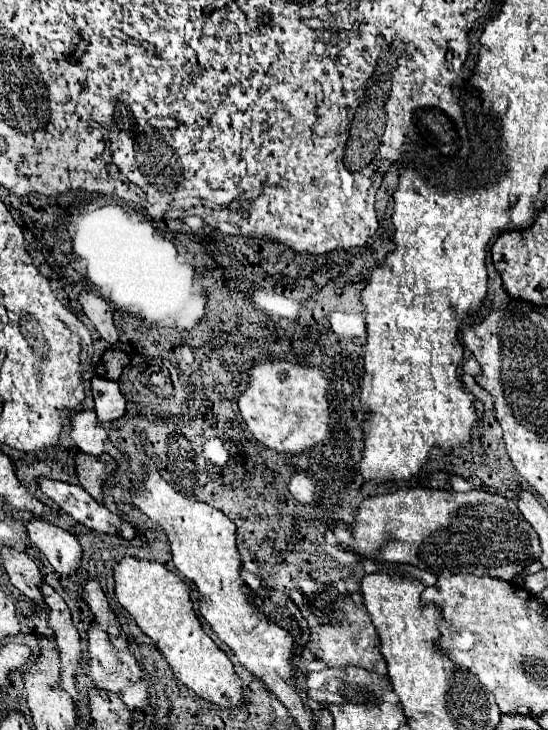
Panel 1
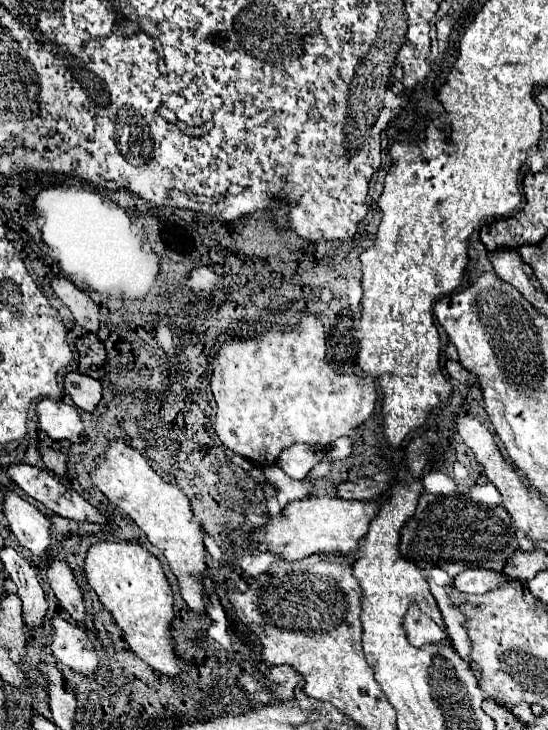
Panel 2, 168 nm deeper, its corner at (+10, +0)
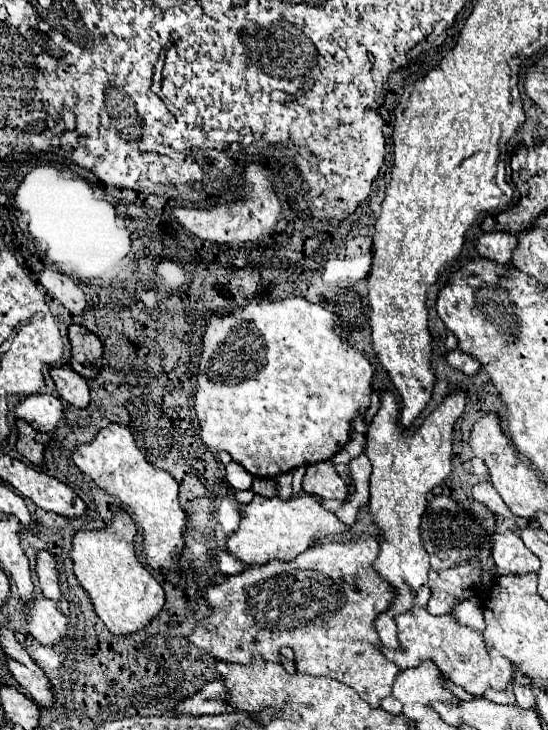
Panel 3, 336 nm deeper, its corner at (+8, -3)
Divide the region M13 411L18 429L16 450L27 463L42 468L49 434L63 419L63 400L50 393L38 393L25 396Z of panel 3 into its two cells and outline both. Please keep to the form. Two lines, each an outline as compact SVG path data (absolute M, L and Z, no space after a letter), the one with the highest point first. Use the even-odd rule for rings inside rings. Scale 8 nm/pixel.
M50 393L25 396L14 407L16 418L29 423L36 431L50 434L63 419L63 400Z
M17 418L15 422L18 429L16 450L25 457L27 463L42 468L45 459L44 451L50 438L49 434L36 431L22 419Z

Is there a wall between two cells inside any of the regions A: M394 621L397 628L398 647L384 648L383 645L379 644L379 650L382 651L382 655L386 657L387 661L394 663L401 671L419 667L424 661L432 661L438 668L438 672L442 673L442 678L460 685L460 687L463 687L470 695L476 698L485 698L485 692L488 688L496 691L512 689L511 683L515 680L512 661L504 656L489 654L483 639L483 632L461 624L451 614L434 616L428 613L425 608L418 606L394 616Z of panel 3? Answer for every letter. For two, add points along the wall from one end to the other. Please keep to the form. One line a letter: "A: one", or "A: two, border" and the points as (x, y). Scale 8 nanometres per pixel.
A: one

